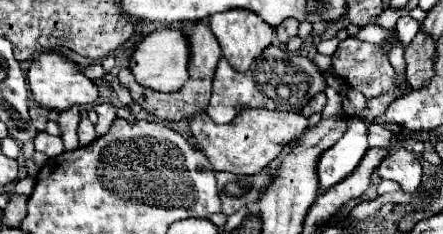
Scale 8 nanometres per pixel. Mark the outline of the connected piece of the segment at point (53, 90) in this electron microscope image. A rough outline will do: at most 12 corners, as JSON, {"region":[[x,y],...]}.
{"region":[[44,52],[28,68],[50,110],[92,104],[98,88],[70,60]]}

